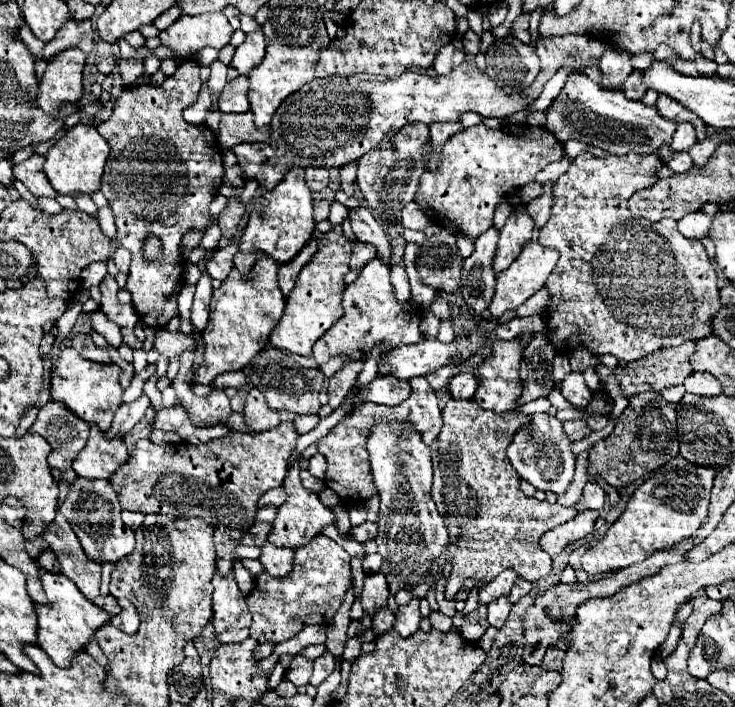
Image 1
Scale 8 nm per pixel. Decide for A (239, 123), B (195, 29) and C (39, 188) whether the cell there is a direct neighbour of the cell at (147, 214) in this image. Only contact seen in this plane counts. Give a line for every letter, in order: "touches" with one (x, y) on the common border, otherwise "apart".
A: touches (217, 141)
B: touches (187, 61)
C: apart

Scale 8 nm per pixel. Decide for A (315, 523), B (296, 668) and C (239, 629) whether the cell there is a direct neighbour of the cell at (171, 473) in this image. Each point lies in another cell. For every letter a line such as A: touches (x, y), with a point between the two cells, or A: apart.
A: touches (285, 473)
B: apart
C: touches (225, 569)

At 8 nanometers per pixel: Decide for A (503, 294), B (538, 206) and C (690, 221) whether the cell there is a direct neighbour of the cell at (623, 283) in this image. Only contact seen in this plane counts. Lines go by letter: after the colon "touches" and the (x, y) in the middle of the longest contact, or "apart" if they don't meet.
A: touches (556, 262)
B: touches (551, 205)
C: touches (682, 233)

